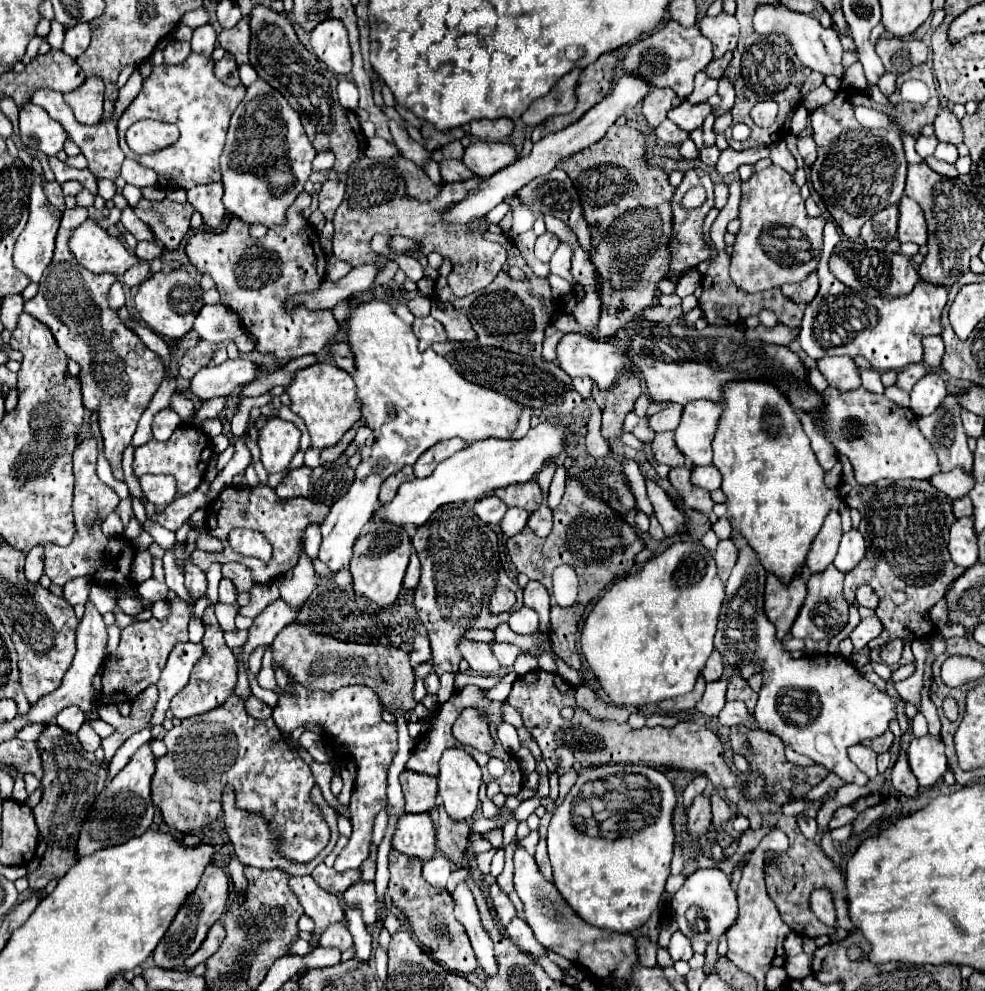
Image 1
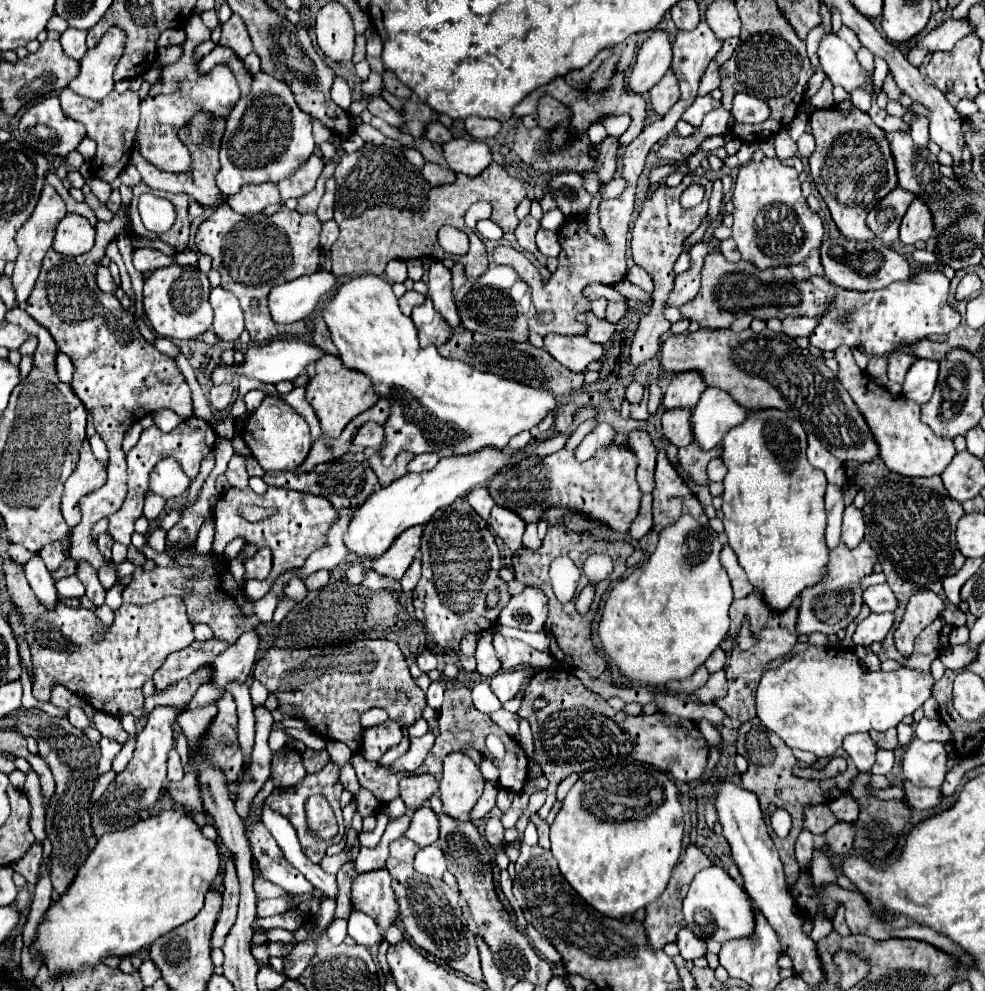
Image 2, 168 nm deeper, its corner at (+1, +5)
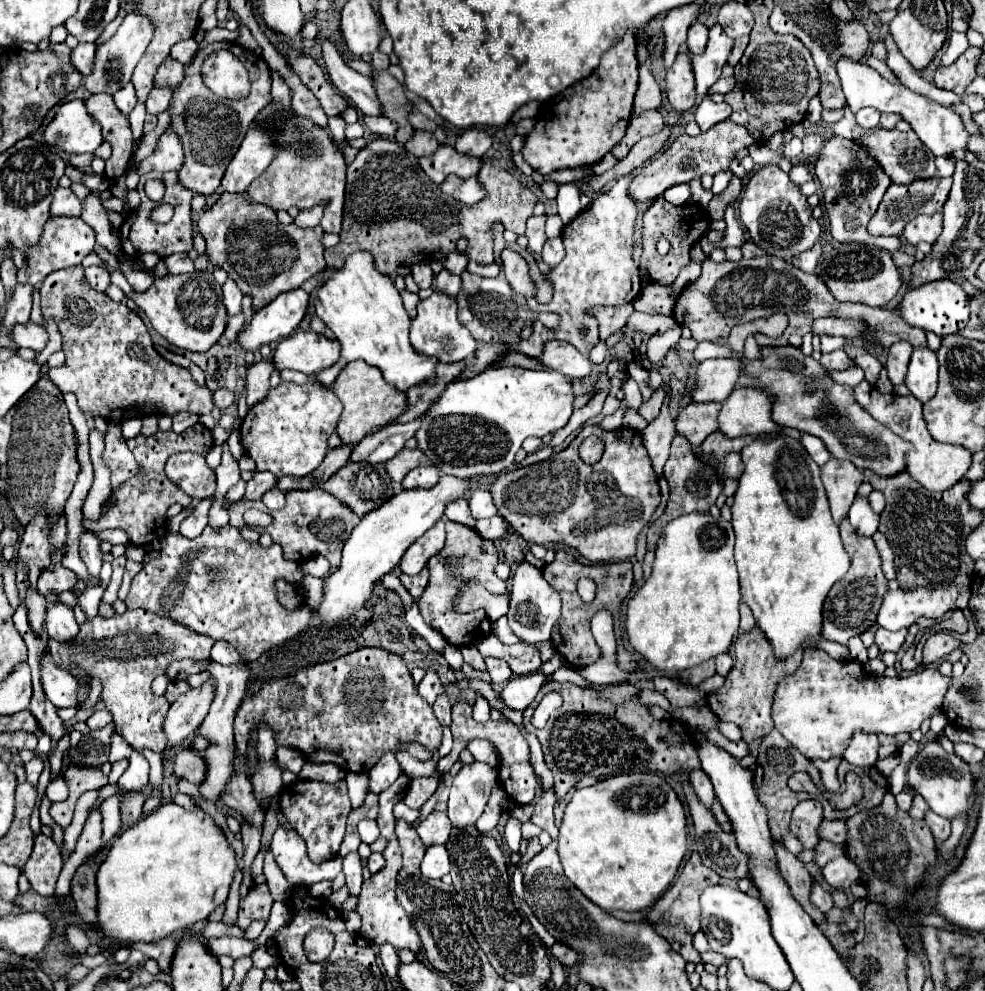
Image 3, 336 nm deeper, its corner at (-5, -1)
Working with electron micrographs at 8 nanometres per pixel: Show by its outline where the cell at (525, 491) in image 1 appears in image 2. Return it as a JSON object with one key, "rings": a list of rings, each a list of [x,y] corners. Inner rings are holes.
{"rings":[[[608,444],[602,446],[592,458],[578,462],[574,450],[558,450],[546,458],[526,456],[502,472],[498,472],[490,484],[490,496],[502,508],[516,512],[526,524],[538,522],[548,508],[564,508],[584,514],[588,520],[600,522],[614,532],[628,532],[630,524],[638,516],[642,492],[636,482],[638,458],[628,446]]]}

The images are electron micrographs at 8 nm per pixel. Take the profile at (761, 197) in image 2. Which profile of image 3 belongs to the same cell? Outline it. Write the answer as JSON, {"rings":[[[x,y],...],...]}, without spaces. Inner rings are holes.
{"rings":[[[778,164],[762,166],[750,176],[740,196],[740,220],[758,248],[786,262],[792,262],[794,256],[812,248],[822,232],[818,220],[812,218],[812,208],[800,192],[800,186],[796,186]]]}

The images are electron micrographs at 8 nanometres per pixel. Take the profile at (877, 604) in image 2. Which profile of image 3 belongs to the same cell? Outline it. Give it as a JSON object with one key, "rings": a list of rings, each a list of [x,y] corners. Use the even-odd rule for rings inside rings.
{"rings":[[[954,586],[942,588],[916,588],[916,590],[894,590],[886,592],[876,622],[886,630],[910,628],[920,616],[940,618],[944,612],[954,608],[958,590]]]}

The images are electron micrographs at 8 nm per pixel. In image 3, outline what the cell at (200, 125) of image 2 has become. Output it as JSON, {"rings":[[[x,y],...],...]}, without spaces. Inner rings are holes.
{"rings":[[[214,42],[214,44],[210,44],[208,52],[214,52],[220,48],[228,48],[234,56],[240,58],[240,62],[244,62],[244,66],[250,74],[250,84],[252,84],[250,96],[240,102],[228,102],[228,100],[216,98],[208,90],[208,86],[202,82],[202,74],[196,74],[196,68],[200,68],[200,64],[192,62],[190,66],[186,66],[186,76],[170,102],[172,128],[180,134],[182,146],[186,152],[186,162],[178,174],[178,182],[184,188],[196,188],[192,192],[202,194],[202,196],[210,196],[216,192],[216,188],[226,172],[226,164],[230,164],[230,160],[234,158],[234,152],[238,150],[250,122],[254,122],[256,116],[260,114],[260,110],[270,102],[270,70],[268,70],[264,58],[244,50],[242,46],[238,46],[234,42]],[[202,116],[208,116],[208,118],[202,120]],[[192,120],[198,120],[198,124],[194,124]],[[196,130],[198,130],[198,134],[196,134]]]}

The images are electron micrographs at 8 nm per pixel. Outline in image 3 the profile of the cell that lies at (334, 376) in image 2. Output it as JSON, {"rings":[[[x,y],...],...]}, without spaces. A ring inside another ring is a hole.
{"rings":[[[362,360],[346,364],[346,368],[338,374],[338,378],[330,390],[338,396],[338,400],[344,406],[344,412],[342,412],[342,416],[338,420],[338,428],[336,428],[336,432],[344,444],[358,444],[376,426],[388,424],[390,420],[398,418],[406,406],[406,394],[394,390],[392,384],[388,384],[382,378],[382,372],[378,372],[378,368],[374,368]]]}

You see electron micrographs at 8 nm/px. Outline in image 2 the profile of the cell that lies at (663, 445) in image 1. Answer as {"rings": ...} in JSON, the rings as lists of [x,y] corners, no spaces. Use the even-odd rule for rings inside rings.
{"rings":[[[680,408],[666,410],[662,416],[662,434],[678,448],[684,448],[694,440],[690,416],[692,410],[680,410]]]}

